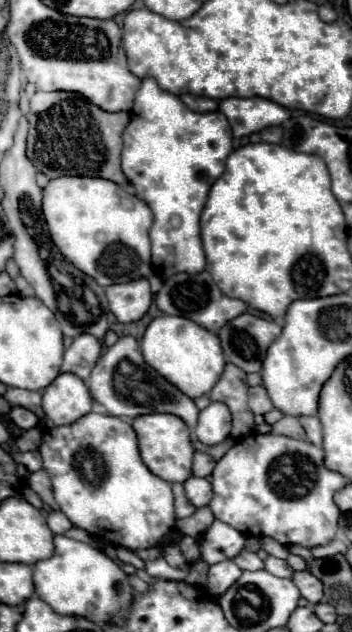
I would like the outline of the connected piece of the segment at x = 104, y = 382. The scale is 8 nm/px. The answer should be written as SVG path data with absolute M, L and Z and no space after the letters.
M121 336L111 348L105 350L105 354L95 364L87 386L91 396L107 408L109 416L137 418L153 412L167 412L179 416L191 430L195 428L195 422L199 418L199 408L195 406L195 402L145 364L139 342L133 336Z

